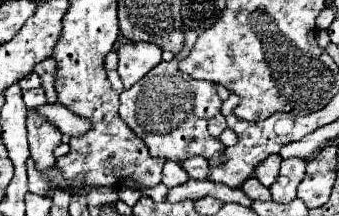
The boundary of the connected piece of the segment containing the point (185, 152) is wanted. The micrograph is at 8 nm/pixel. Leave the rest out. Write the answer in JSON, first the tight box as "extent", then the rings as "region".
{"extent":[120,58,224,164],"region":[[[180,58],[160,62],[146,78],[120,94],[120,118],[144,140],[150,156],[182,164],[192,156],[212,158],[224,150],[218,138],[208,134],[208,120],[220,112],[222,100],[212,82],[200,82],[178,70]]]}

